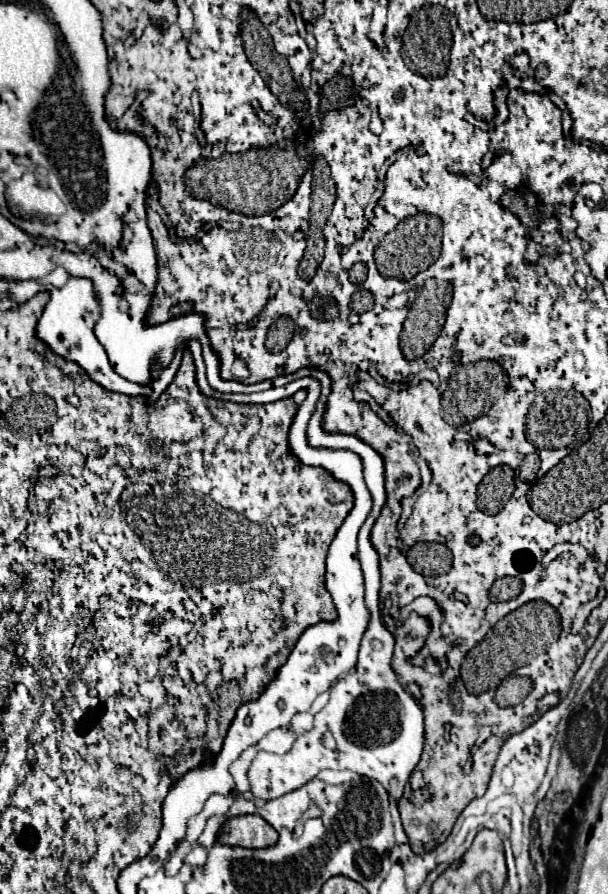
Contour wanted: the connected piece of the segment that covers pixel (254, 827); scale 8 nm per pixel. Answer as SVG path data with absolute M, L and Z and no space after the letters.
M238 815L226 819L218 831L218 843L248 849L270 847L278 841L278 833L260 815Z

